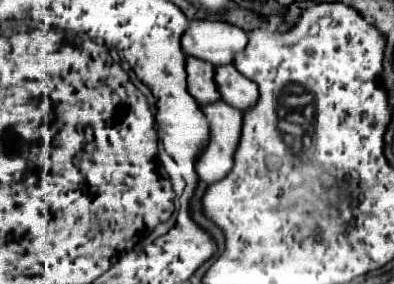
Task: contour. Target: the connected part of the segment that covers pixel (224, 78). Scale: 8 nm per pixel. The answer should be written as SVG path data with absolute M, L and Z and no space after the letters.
M233 64L217 66L215 84L221 94L221 100L225 100L227 104L231 104L239 110L247 110L259 98L257 84L247 80L243 74L239 74Z

